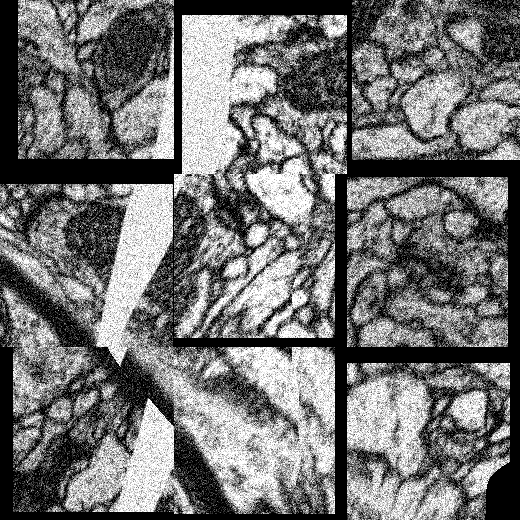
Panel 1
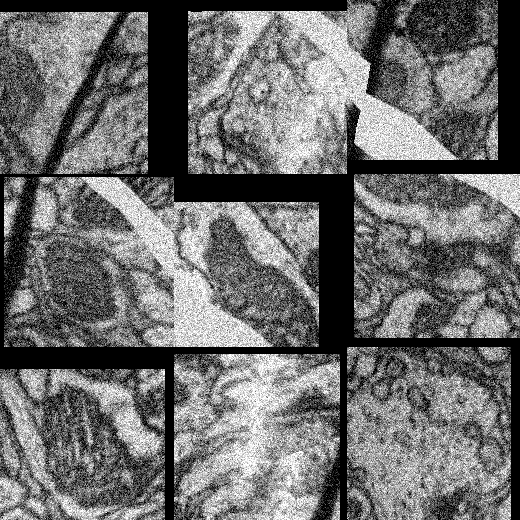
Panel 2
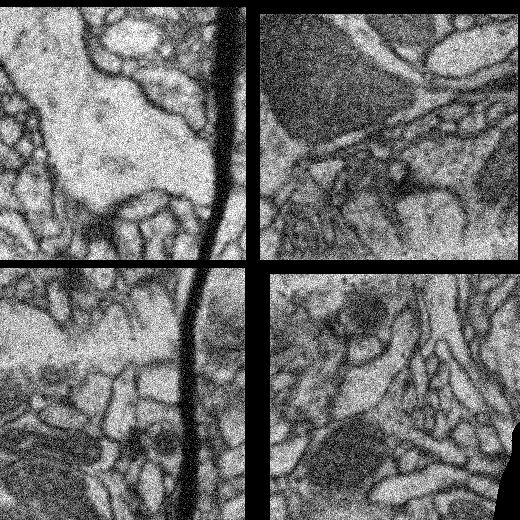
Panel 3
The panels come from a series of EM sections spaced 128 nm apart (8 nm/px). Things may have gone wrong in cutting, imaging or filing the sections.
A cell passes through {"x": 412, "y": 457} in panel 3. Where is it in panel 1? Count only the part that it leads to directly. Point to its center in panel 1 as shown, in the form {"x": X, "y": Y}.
{"x": 87, "y": 50}

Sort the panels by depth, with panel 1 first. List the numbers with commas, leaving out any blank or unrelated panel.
1, 3, 2

